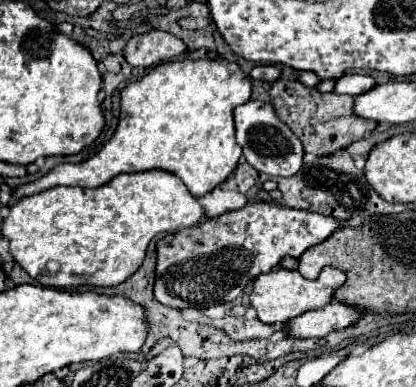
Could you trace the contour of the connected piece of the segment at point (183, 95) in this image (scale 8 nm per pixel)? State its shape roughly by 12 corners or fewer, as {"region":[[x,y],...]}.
{"region":[[163,63],[123,89],[97,155],[19,187],[165,169],[195,197],[237,167],[237,63]]}

